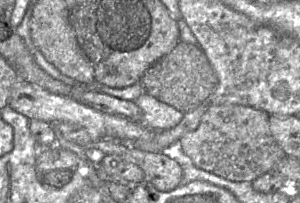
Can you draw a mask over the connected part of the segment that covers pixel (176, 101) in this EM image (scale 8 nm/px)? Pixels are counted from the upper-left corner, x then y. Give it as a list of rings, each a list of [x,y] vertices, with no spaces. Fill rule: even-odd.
[[[179,41],[175,48],[151,66],[140,82],[144,92],[183,113],[204,104],[218,85],[217,75],[202,49]]]

